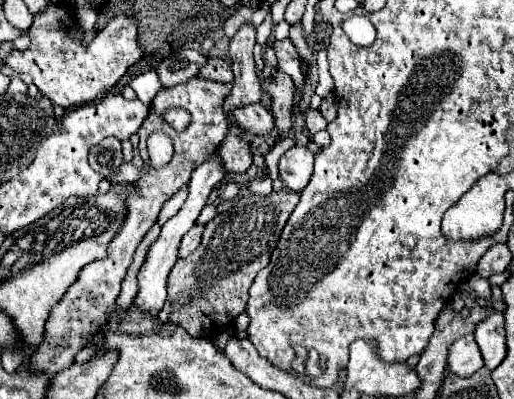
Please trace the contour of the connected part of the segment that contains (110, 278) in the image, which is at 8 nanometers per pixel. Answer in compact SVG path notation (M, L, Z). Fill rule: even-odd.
M192 78L184 84L178 84L174 88L162 88L156 98L152 100L150 108L186 108L192 116L190 126L184 132L176 132L172 130L156 110L152 110L148 114L148 118L144 120L142 128L138 130L140 136L140 156L144 160L144 164L148 166L148 150L146 150L146 138L150 136L150 132L160 130L164 134L168 134L174 140L174 156L172 160L156 170L148 170L144 172L138 182L134 184L134 192L130 192L130 196L126 198L128 204L128 218L122 226L122 230L114 236L114 240L108 246L108 258L106 260L96 260L92 264L88 264L82 272L78 282L74 282L66 296L62 298L62 302L58 306L54 306L54 310L50 312L50 318L46 322L46 338L44 342L38 346L38 350L30 356L30 360L26 362L32 370L36 368L36 372L48 372L50 376L56 376L60 370L68 368L74 362L76 352L86 346L94 334L98 332L98 328L106 322L108 312L114 308L114 302L120 294L120 284L126 276L128 266L132 264L134 252L138 248L138 244L142 242L142 238L146 236L146 232L156 224L158 214L162 210L162 204L182 186L186 186L190 182L190 174L194 168L198 168L198 164L204 164L220 146L220 142L224 140L226 132L228 132L228 122L226 116L222 112L222 102L224 98L230 94L232 84L220 84L220 82L212 82L212 80L204 80L204 78Z

